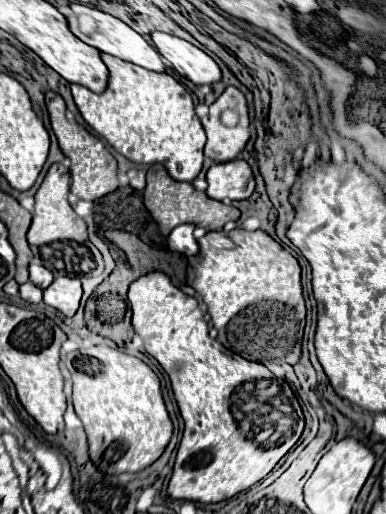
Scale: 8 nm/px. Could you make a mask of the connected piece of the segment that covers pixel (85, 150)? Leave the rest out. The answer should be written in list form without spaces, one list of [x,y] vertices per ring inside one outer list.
[[[46,92],[46,108],[48,108],[48,114],[50,114],[52,130],[58,138],[58,144],[60,144],[60,150],[72,162],[72,166],[70,166],[70,174],[72,174],[70,192],[76,194],[82,200],[98,200],[98,198],[114,192],[118,188],[118,164],[116,164],[114,156],[84,126],[80,126],[78,122],[68,122],[66,104],[64,104],[60,94]]]

